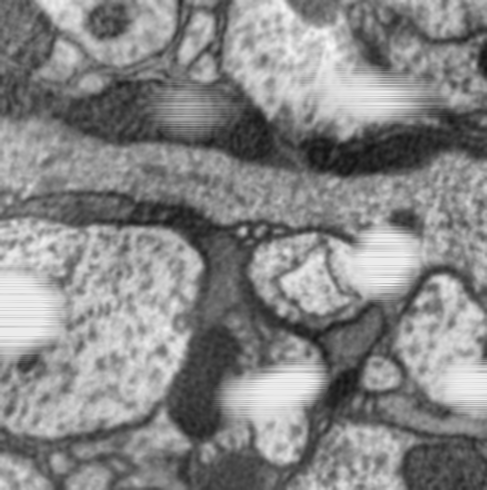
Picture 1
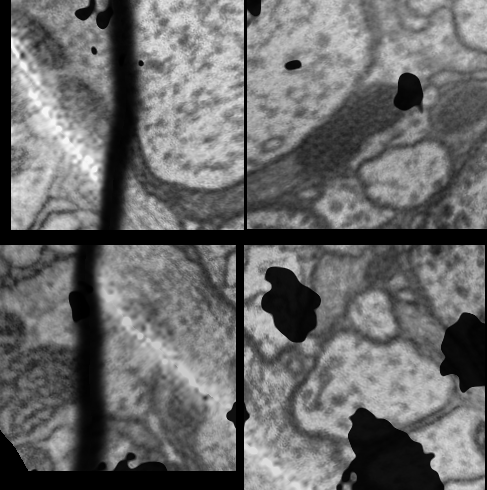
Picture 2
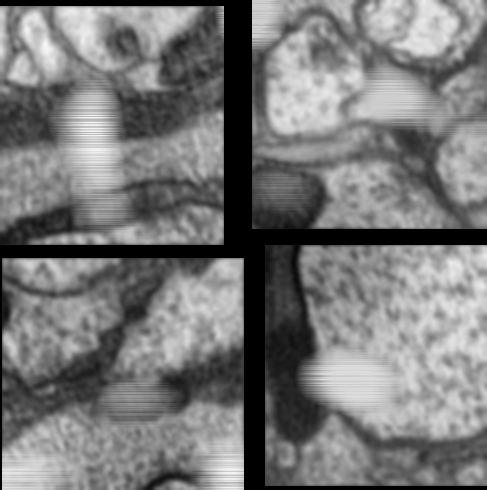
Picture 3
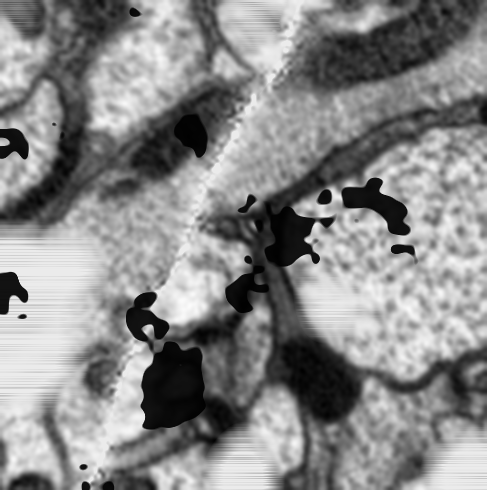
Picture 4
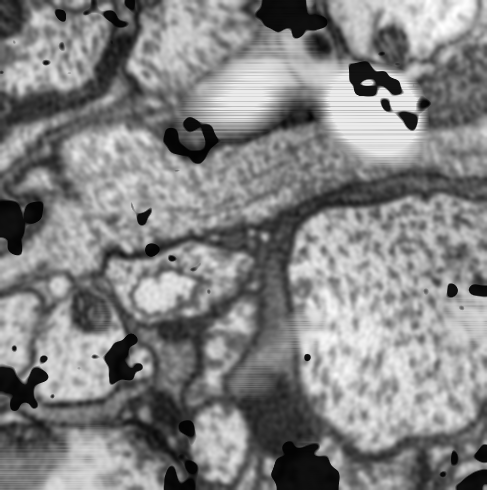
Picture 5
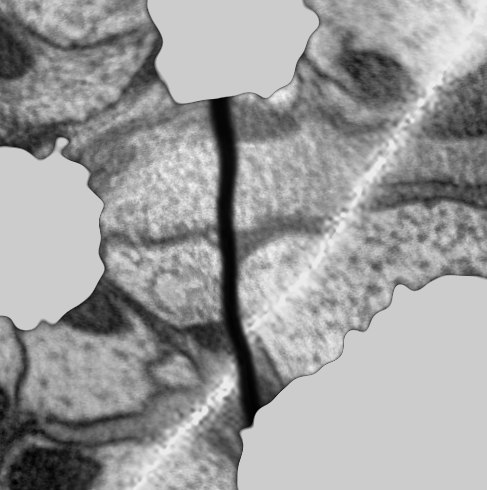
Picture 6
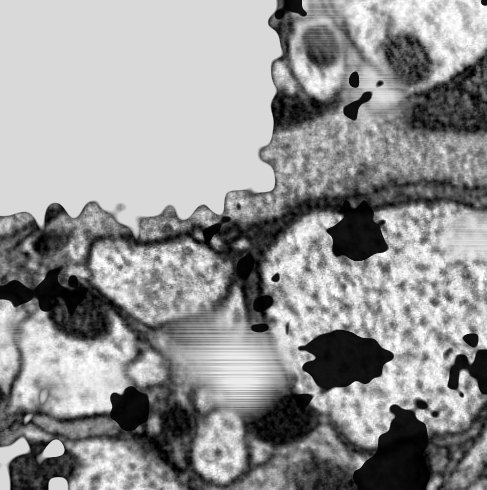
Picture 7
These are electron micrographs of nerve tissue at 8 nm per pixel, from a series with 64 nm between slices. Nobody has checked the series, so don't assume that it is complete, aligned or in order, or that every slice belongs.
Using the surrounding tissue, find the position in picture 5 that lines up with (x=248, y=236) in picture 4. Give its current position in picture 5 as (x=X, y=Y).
(x=254, y=246)

